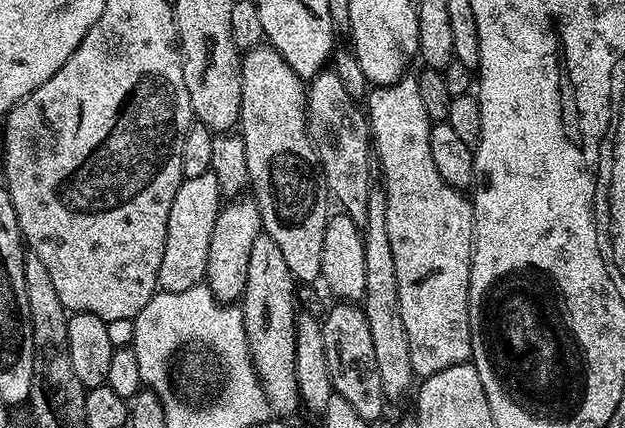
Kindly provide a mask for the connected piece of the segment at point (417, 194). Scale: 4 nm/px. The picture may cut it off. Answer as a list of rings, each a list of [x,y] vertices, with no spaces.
[[[414,75],[402,77],[391,85],[379,85],[369,90],[364,101],[364,112],[370,123],[372,149],[376,161],[382,164],[381,184],[386,187],[388,199],[388,240],[392,243],[392,259],[396,262],[396,287],[400,287],[400,316],[404,318],[404,331],[408,331],[408,347],[412,351],[412,367],[419,378],[425,379],[436,375],[436,371],[444,371],[444,367],[465,365],[471,360],[470,351],[470,260],[474,254],[474,207],[471,198],[461,189],[454,189],[444,179],[440,179],[440,171],[436,171],[436,163],[432,163],[432,150],[428,147],[431,119],[425,113],[423,100],[420,99],[418,78]]]

